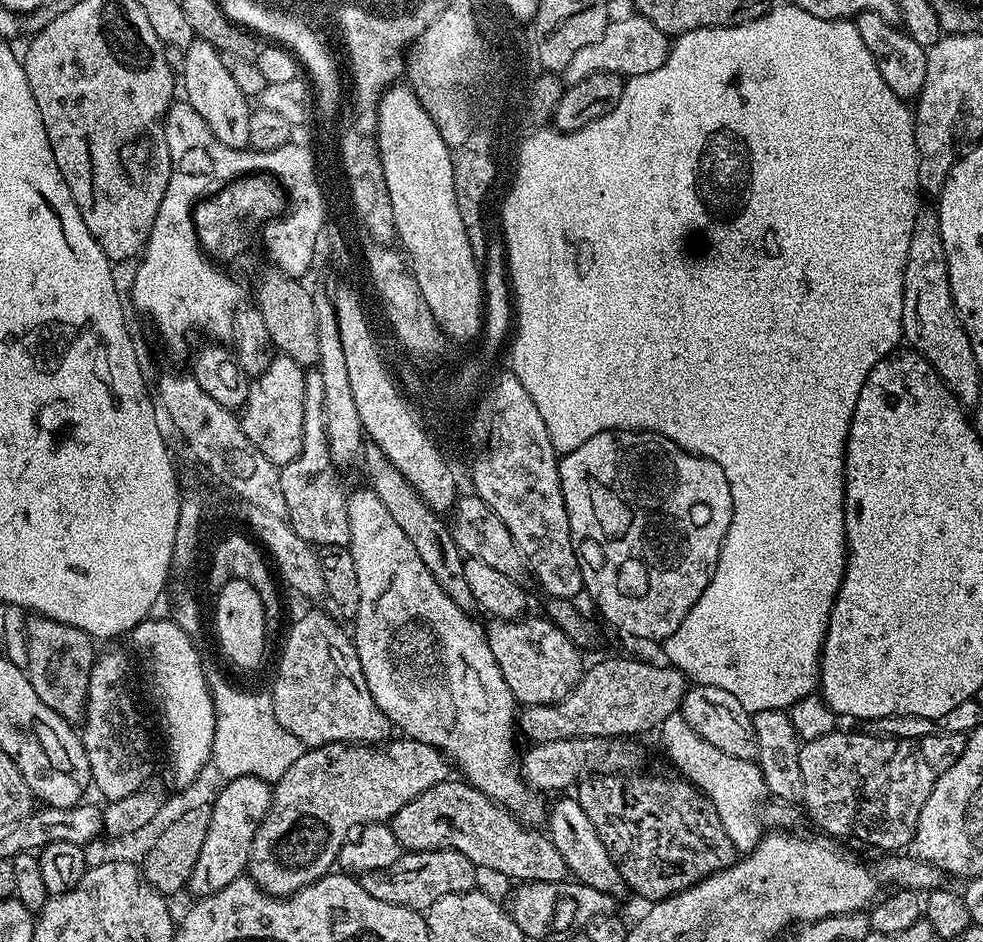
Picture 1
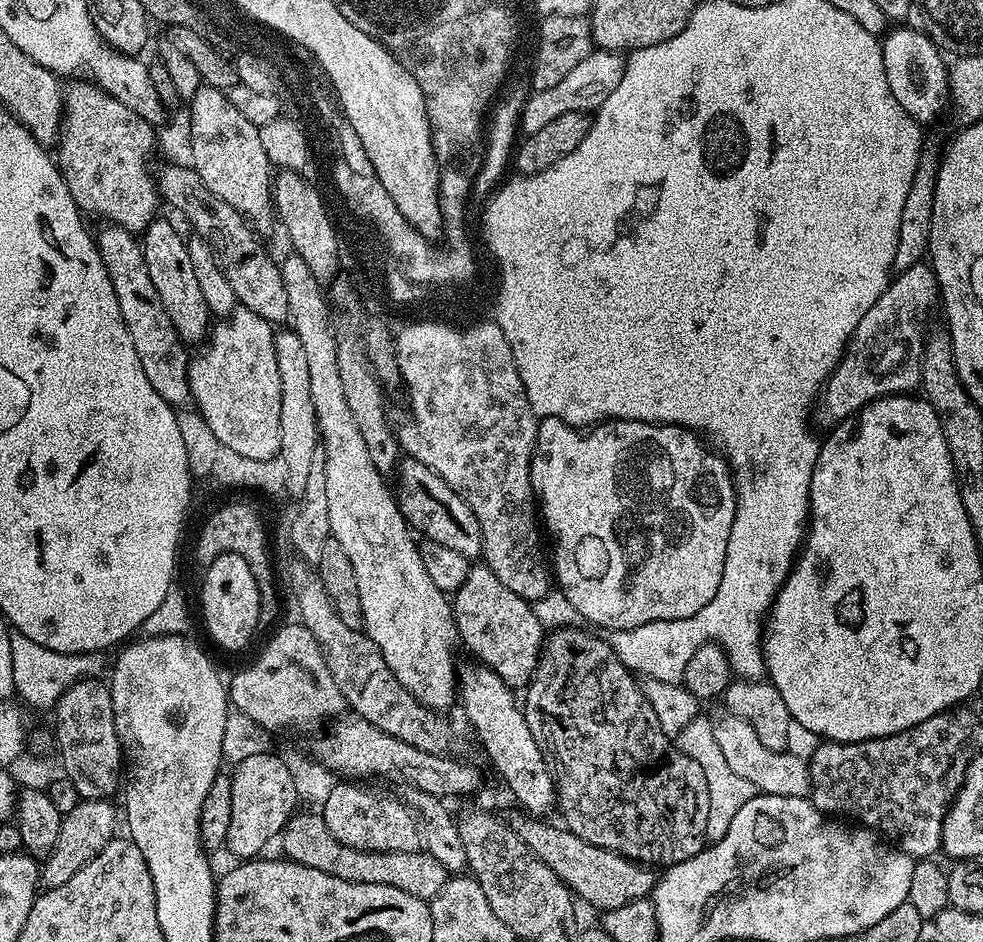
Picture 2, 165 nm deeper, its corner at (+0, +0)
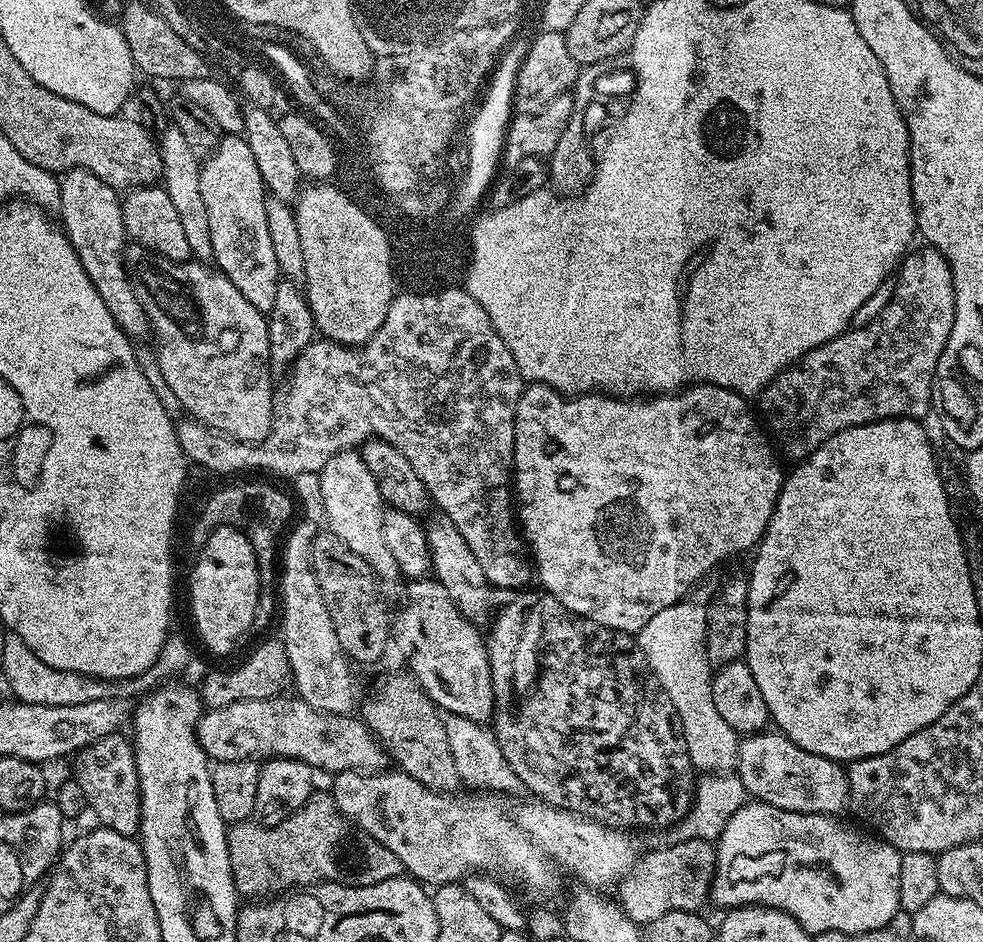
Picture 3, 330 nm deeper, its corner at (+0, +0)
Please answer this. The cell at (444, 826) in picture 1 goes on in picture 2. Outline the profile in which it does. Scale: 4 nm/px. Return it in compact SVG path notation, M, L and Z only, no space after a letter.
M531 814L519 815L510 820L518 838L522 838L530 851L539 860L546 862L546 866L550 866L554 874L558 874L558 878L571 890L573 897L581 901L584 899L590 907L614 910L618 906L626 906L626 902L645 899L656 887L658 876L651 867L630 860L627 856L619 856L609 848L594 846L563 826L555 828L554 825L547 824L547 819Z

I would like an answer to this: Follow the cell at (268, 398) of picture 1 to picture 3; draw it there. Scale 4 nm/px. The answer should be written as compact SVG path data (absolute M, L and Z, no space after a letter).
M132 242L124 250L124 268L128 271L128 281L132 284L132 290L138 298L138 302L142 304L142 310L146 310L151 339L156 339L157 345L155 344L154 351L158 366L162 366L162 374L166 377L166 382L174 389L181 409L191 419L199 420L206 427L227 436L230 440L238 440L249 446L259 444L266 438L266 434L270 434L274 415L274 391L272 392L274 376L270 371L270 338L268 337L267 315L258 311L254 306L250 306L250 302L246 302L246 297L238 291L238 286L234 286L234 282L230 282L230 278L226 278L224 272L208 262L201 262L195 258L168 260L165 256L158 256L148 248L143 248L141 244Z

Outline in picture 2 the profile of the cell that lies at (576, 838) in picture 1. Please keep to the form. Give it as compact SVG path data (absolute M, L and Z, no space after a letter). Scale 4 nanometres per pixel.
M483 666L461 667L458 672L458 704L464 707L464 716L476 731L488 760L500 771L506 787L521 804L525 813L537 818L547 817L548 811L557 807L556 777L553 776L541 741L534 735L533 725L527 715L516 705L513 689Z

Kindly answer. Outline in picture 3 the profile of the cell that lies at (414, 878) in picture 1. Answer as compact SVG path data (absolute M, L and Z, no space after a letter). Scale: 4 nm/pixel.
M313 791L312 797L294 814L290 814L277 824L245 822L228 828L228 857L232 867L232 877L236 891L244 898L268 898L273 894L284 894L301 886L311 886L321 882L351 884L352 887L374 886L404 872L398 854L393 854L358 825L347 820L338 810L334 798L327 791Z

